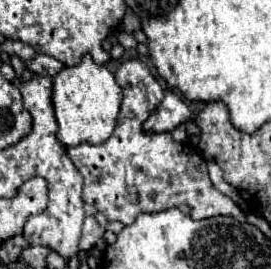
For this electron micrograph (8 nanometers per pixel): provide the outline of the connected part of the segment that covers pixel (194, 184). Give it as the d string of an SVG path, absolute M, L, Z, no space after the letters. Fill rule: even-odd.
M126 60L118 66L116 80L124 90L124 100L112 136L98 146L78 144L74 148L66 148L70 160L84 176L84 202L96 206L108 222L118 220L122 224L132 224L142 212L160 212L170 208L178 208L194 220L222 214L244 222L246 216L240 206L214 188L208 178L206 162L194 150L186 144L174 142L168 132L146 134L142 130L142 122L164 98L164 90L152 72L138 60Z

